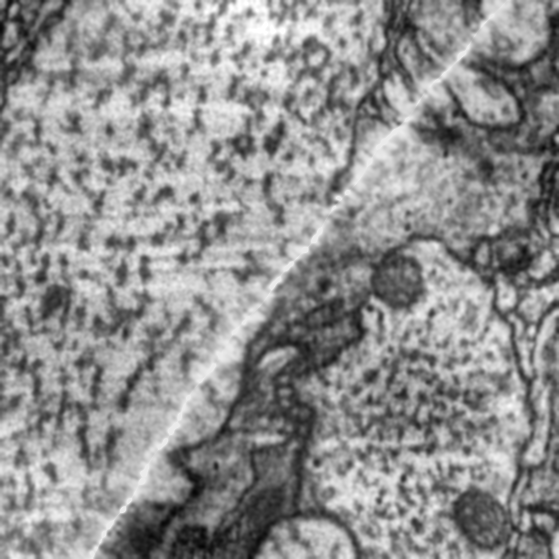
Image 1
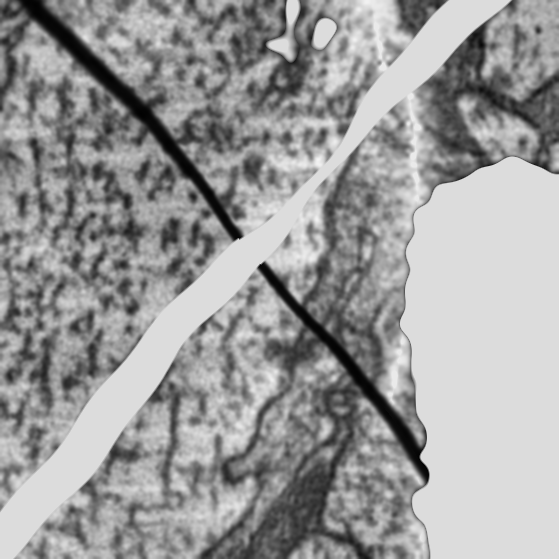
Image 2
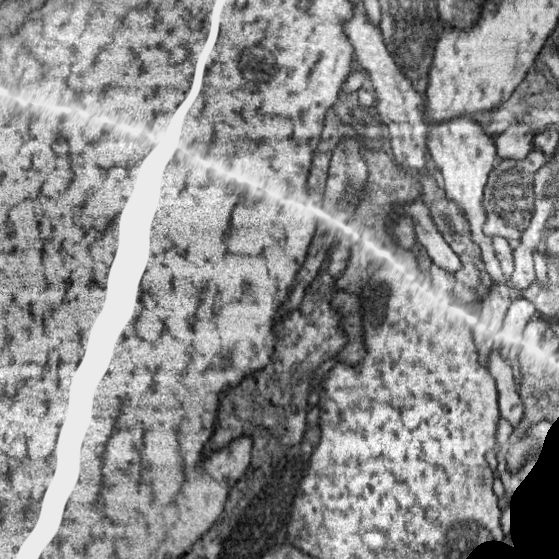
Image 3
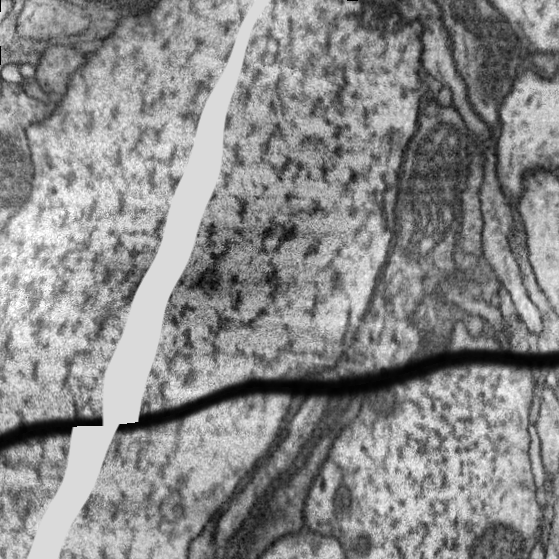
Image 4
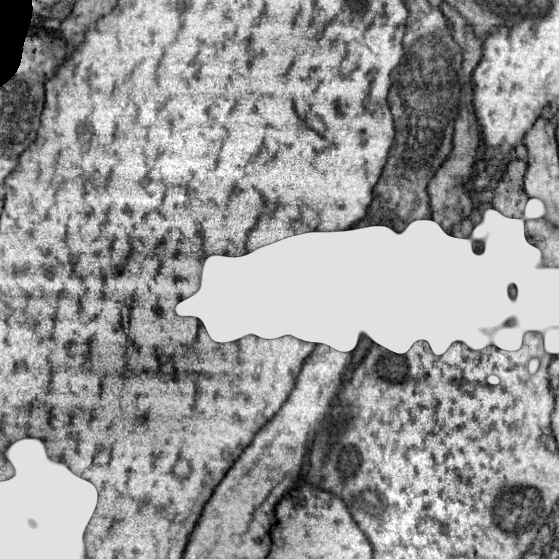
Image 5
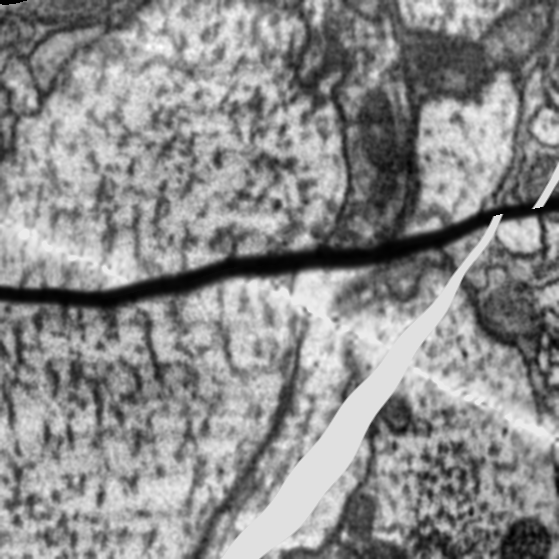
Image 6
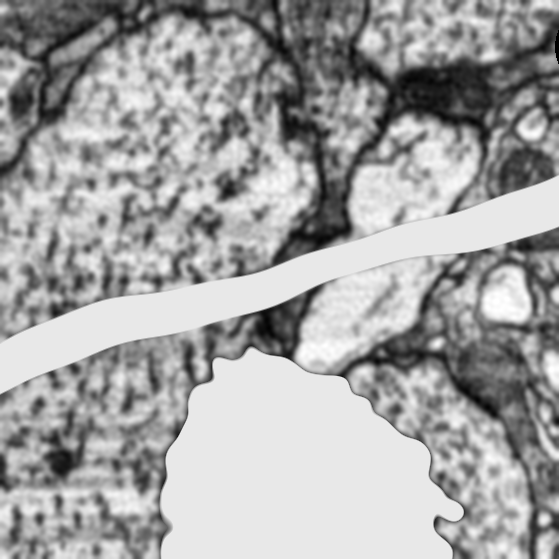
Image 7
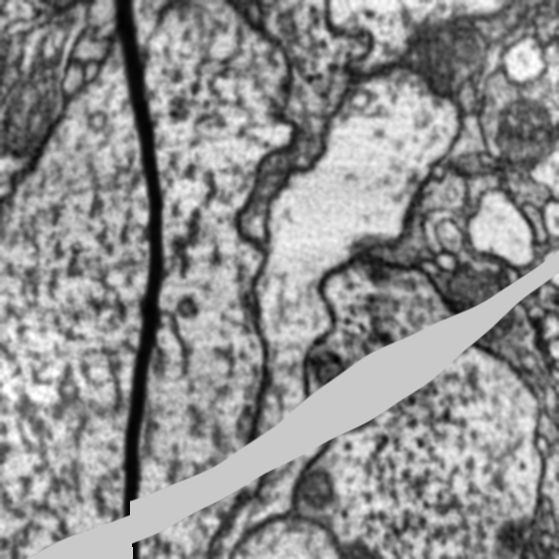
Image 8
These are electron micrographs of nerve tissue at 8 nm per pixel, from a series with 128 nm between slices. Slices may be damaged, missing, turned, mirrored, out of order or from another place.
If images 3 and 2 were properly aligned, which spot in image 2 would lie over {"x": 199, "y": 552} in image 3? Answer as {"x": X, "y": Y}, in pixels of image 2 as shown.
{"x": 239, "y": 552}

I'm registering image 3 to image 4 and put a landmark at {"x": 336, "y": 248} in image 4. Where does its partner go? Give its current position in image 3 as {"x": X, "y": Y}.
{"x": 270, "y": 220}

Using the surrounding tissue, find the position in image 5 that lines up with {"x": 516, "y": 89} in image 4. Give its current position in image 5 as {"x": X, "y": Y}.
{"x": 503, "y": 12}

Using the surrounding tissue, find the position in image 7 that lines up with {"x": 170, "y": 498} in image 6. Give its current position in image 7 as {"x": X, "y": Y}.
{"x": 139, "y": 539}

